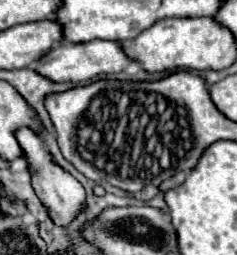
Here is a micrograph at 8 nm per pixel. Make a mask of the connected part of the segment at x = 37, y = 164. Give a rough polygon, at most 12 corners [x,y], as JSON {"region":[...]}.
{"region":[[16,133],[32,187],[58,225],[86,201],[68,171],[52,163],[44,139]]}

